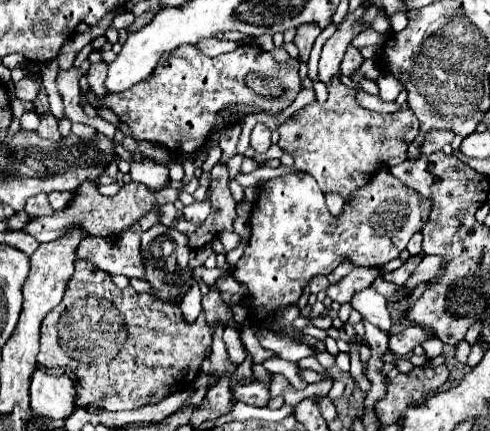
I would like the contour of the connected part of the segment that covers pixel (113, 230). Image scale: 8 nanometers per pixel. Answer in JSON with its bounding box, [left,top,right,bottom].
[23,182,171,242]

